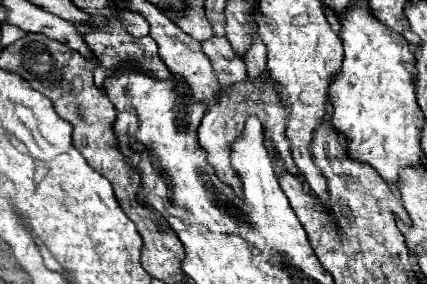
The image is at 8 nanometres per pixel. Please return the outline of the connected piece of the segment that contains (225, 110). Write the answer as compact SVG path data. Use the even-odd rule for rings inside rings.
M265 74L265 78L253 82L253 80L245 80L239 84L229 86L229 90L223 90L217 104L209 108L209 112L205 112L201 126L197 130L199 136L199 146L207 152L207 162L211 164L211 168L215 170L215 174L223 180L223 184L227 184L229 188L233 188L233 192L237 196L243 194L243 184L241 180L237 180L239 176L235 174L233 166L231 166L231 146L233 142L243 134L247 116L255 116L259 118L261 126L263 126L263 136L265 136L265 144L269 148L269 152L273 152L275 156L279 156L285 164L285 172L291 172L293 176L297 176L299 180L303 178L299 168L295 166L295 162L291 160L291 146L289 140L285 136L285 126L287 126L287 108L279 104L279 96L275 92L275 84L273 80L269 80L269 74Z

